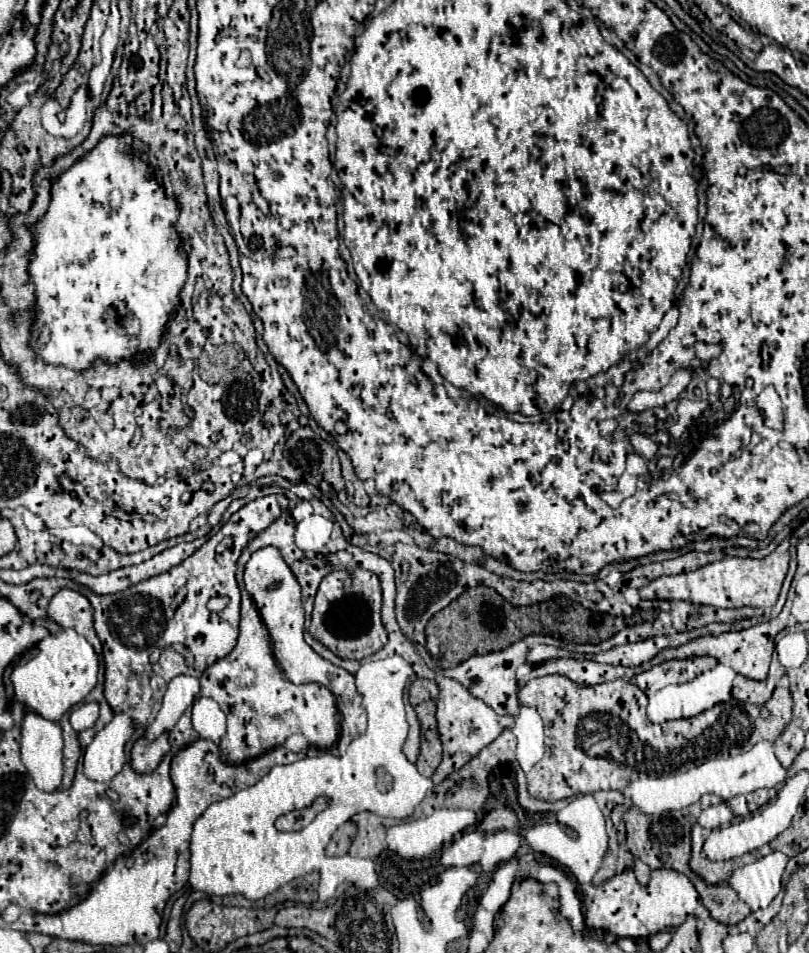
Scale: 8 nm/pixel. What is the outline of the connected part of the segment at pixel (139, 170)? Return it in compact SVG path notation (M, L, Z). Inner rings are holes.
M129 131L121 133L121 135L103 135L103 139L99 139L99 143L79 161L75 161L67 171L63 171L59 177L51 179L51 203L49 209L45 211L45 215L31 225L31 233L33 233L33 249L31 249L31 259L27 265L27 275L29 275L29 283L35 285L35 323L33 323L33 351L37 353L37 345L45 345L39 353L39 359L49 363L49 365L63 365L67 369L73 371L85 371L89 367L95 365L97 359L115 365L121 361L129 361L133 367L141 367L145 365L151 355L155 353L155 349L163 343L167 329L165 325L169 325L169 321L175 317L177 309L181 307L181 289L185 285L187 279L187 255L191 251L187 239L183 235L177 233L175 223L179 219L179 205L177 199L165 193L163 183L155 177L155 169L143 159L143 155L147 155L149 147L133 137Z

